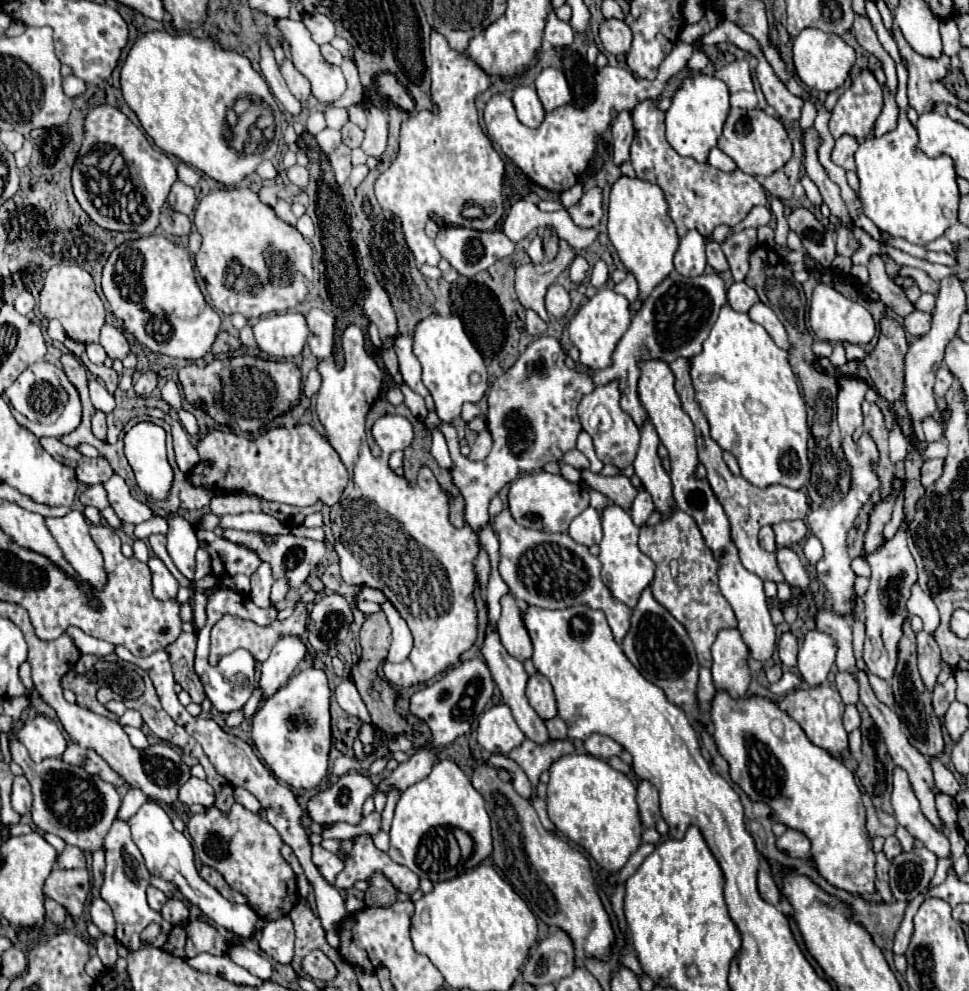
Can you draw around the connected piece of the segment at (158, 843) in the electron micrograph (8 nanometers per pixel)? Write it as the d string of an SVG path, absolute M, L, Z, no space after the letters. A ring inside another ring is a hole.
M145 801L127 823L131 827L131 837L133 837L135 845L139 847L151 875L157 875L161 879L175 883L179 887L179 891L189 899L189 903L197 905L203 911L203 915L207 915L215 925L225 927L227 931L231 931L243 939L253 937L253 933L257 929L257 921L259 921L257 913L249 905L229 903L207 881L203 881L199 877L197 867L195 867L195 855L193 855L191 841L183 833L175 831L167 811L157 801Z

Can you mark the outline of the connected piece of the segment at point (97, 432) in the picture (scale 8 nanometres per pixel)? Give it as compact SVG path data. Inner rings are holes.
M97 411L95 417L93 417L93 435L97 439L105 439L105 435L107 435L107 423L105 423L105 413L103 411Z

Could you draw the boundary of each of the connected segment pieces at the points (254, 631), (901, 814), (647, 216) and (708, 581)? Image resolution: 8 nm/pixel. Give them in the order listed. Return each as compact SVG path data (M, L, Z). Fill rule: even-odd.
M299 603L299 605L295 607L295 611L293 611L293 615L291 615L289 619L283 619L283 621L275 619L273 623L269 623L269 625L265 625L265 627L255 625L253 621L231 619L231 615L225 615L225 617L213 627L213 631L211 631L211 653L209 653L209 661L211 661L211 665L215 667L221 657L225 657L225 655L229 655L229 653L233 653L235 649L241 647L241 649L247 649L247 651L255 657L255 661L263 663L263 661L269 657L269 653L271 653L275 641L279 641L279 639L285 637L285 635L303 635L303 633L305 633L305 627L307 627L307 607L305 607L303 603Z
M895 767L893 773L893 811L897 817L897 823L905 827L915 839L919 839L929 851L933 851L939 859L951 857L951 845L943 831L939 831L921 811L919 801L915 799L915 793L911 791L911 783L907 779L907 773L901 767Z
M621 177L615 181L609 197L609 239L629 273L635 275L639 283L639 299L631 303L635 311L641 309L643 301L651 295L651 291L671 275L673 271L673 255L679 247L679 237L675 225L667 215L667 203L663 199L663 191L653 183L641 179Z
M675 511L671 515L671 519L665 519L653 527L649 525L643 525L641 527L641 535L639 535L639 549L657 565L655 569L655 579L653 579L653 597L679 621L683 623L683 627L687 629L693 645L695 645L695 651L697 651L697 659L703 667L711 667L711 645L715 641L715 635L717 631L721 629L727 629L727 627L735 627L735 615L733 615L733 609L729 607L727 599L721 595L719 591L719 583L717 583L717 561L711 553L711 549L705 547L705 541L699 533L699 527L695 523L695 519L691 519L687 513L683 511ZM671 561L677 561L679 563L679 577L677 581L671 577L671 569L669 569L669 563Z

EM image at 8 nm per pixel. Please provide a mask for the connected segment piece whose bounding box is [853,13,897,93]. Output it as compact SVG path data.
M855 13L855 21L853 21L853 33L857 43L867 49L869 53L873 53L881 63L883 63L883 71L887 75L887 87L891 93L897 91L897 73L895 73L895 61L889 57L889 53L883 49L883 45L877 39L877 33L869 21L869 17L865 15L857 15Z

